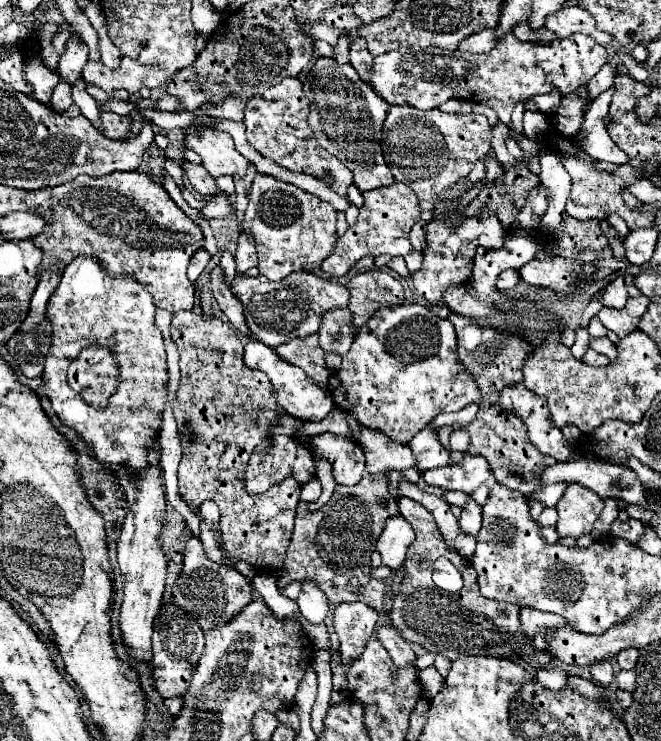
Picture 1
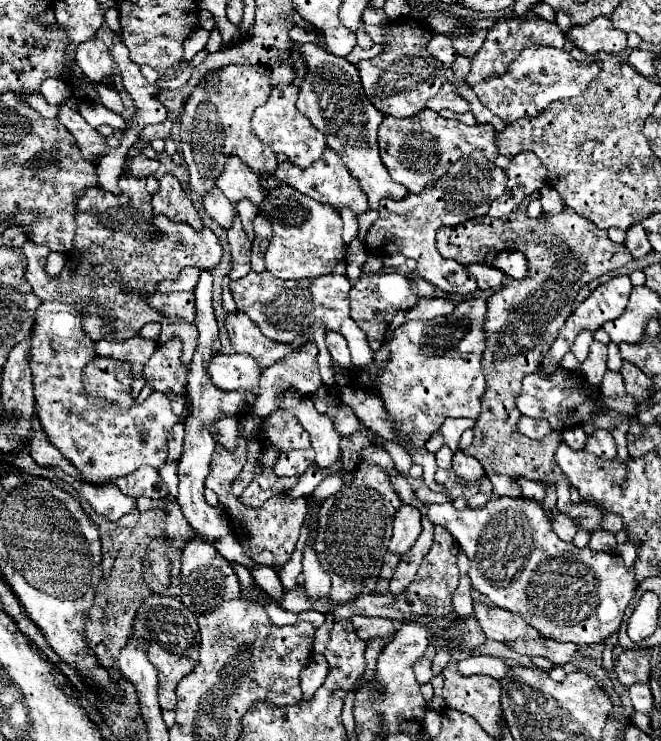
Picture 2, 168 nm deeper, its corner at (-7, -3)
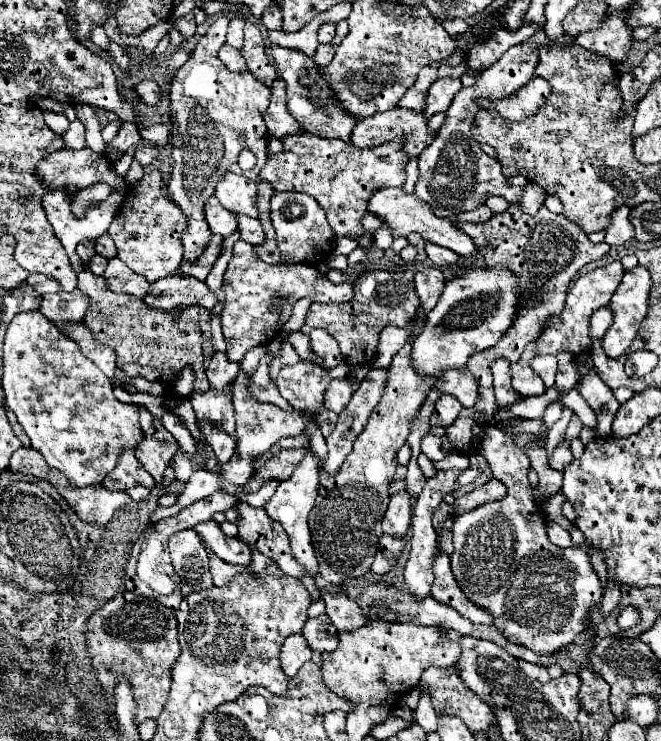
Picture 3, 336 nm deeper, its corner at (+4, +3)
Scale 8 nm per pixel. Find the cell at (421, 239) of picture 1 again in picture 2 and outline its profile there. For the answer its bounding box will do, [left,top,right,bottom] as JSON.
[436,191,634,533]

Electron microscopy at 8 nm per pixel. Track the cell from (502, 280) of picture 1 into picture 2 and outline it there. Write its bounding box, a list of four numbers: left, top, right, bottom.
[468,265,506,291]

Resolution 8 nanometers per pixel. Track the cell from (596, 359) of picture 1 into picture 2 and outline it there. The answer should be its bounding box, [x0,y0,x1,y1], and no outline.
[580,341,608,385]

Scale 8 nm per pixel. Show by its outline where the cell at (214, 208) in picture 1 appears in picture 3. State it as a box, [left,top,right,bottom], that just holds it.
[109,165,187,283]

